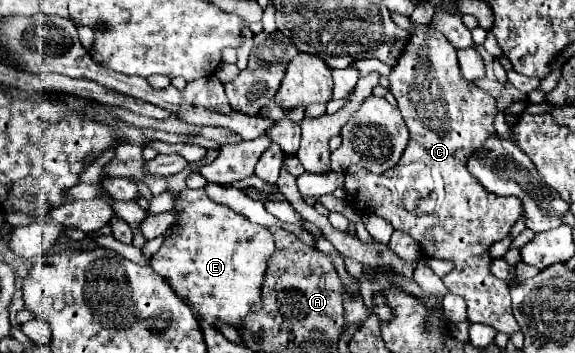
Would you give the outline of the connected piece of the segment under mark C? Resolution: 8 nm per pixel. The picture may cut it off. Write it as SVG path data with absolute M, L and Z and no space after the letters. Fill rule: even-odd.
M434 30L430 36L428 34L410 36L406 52L392 68L388 80L390 92L394 94L398 109L410 130L410 142L400 162L384 174L372 174L358 164L354 166L350 164L344 182L348 200L358 212L380 216L388 220L394 230L410 234L414 242L420 246L420 252L424 256L454 262L454 270L450 270L450 274L444 276L444 284L448 292L458 294L466 300L470 322L492 326L496 332L504 332L508 336L520 332L518 322L512 316L510 286L490 272L494 260L490 256L490 246L496 240L502 240L516 224L516 220L522 214L522 202L516 196L504 198L494 196L494 192L486 192L486 188L482 188L482 184L478 184L478 180L474 180L474 176L470 176L466 168L466 156L478 152L478 148L482 148L490 136L496 136L494 118L498 116L498 106L494 96L482 92L476 84L462 80L456 60L456 48L440 32Z

